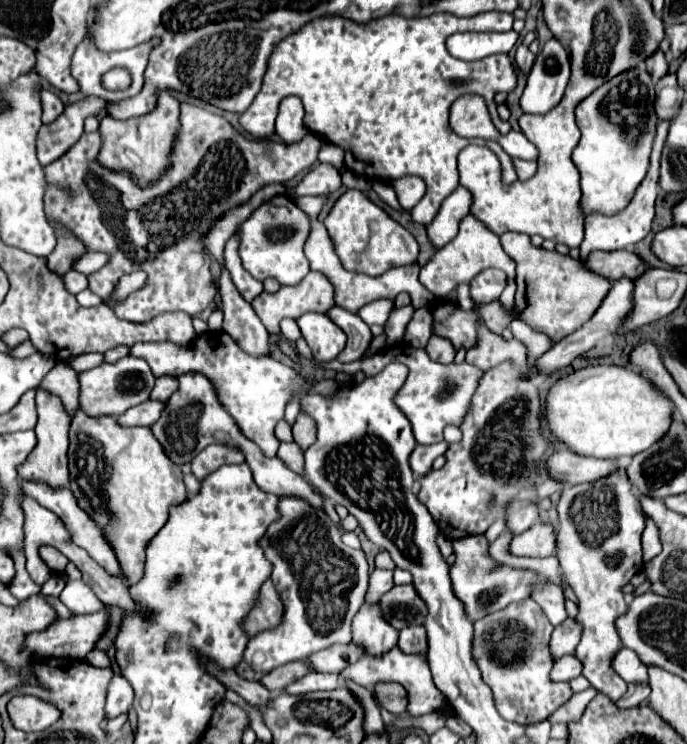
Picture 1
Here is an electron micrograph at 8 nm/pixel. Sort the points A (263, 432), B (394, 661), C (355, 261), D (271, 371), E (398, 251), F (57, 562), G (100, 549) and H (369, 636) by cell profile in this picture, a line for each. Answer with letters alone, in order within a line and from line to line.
A D
B
C E
F
G
H

